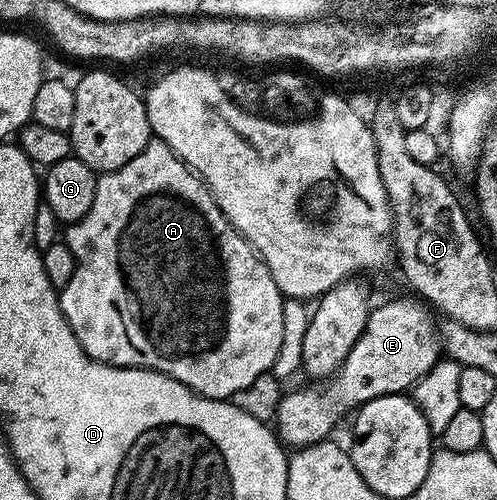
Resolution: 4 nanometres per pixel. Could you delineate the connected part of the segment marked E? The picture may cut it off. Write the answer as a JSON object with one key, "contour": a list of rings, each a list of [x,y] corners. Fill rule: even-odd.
{"contour":[[[411,297],[392,298],[389,302],[382,303],[381,306],[373,305],[368,311],[366,328],[362,336],[358,336],[354,348],[350,348],[350,356],[346,356],[346,360],[337,368],[335,374],[323,384],[308,384],[312,386],[292,390],[289,394],[287,391],[281,397],[280,407],[274,419],[274,429],[285,447],[299,448],[325,441],[331,435],[328,433],[348,413],[349,417],[357,408],[375,398],[411,391],[434,368],[436,362],[441,360],[442,334],[438,329],[438,322],[436,326],[435,320],[432,319],[433,311],[417,297]]]}

